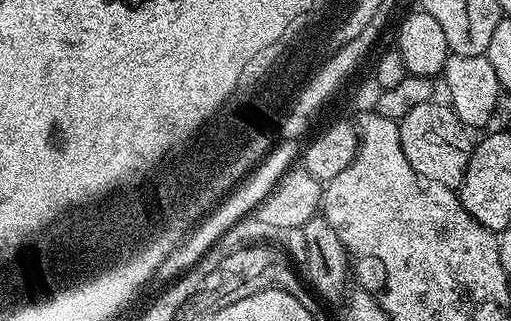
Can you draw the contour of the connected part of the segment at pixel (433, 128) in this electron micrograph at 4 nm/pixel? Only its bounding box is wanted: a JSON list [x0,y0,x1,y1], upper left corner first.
[399,101,474,189]

